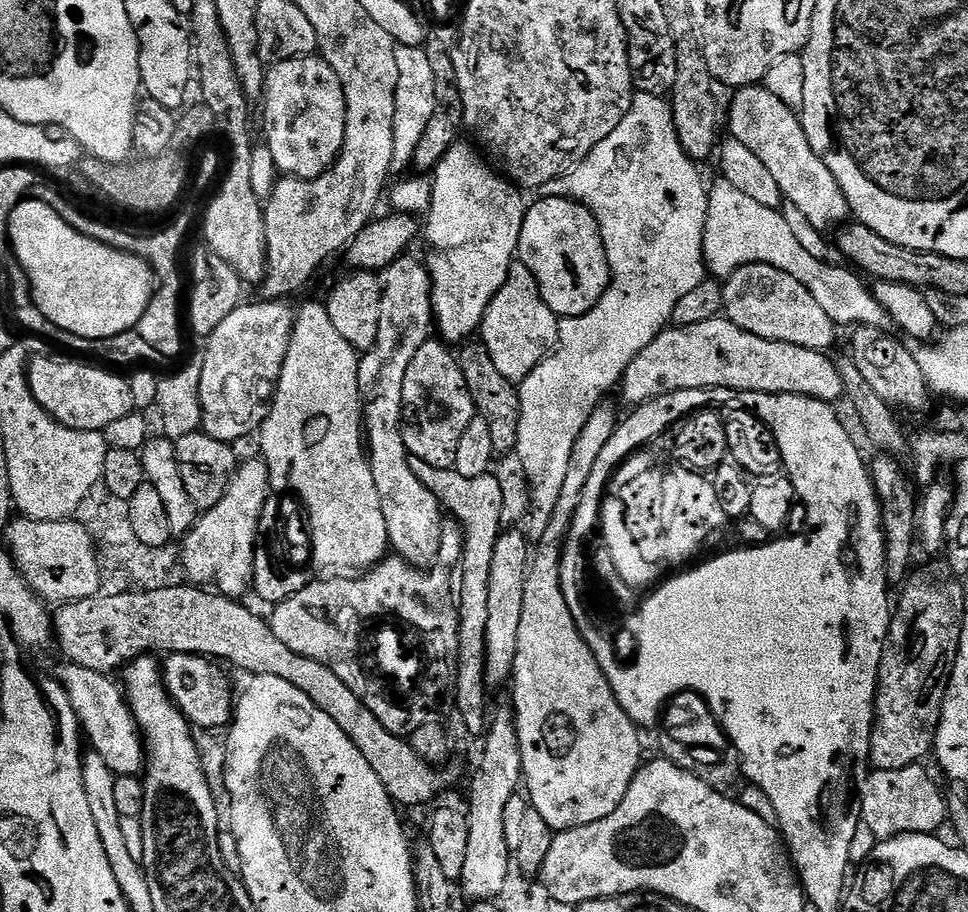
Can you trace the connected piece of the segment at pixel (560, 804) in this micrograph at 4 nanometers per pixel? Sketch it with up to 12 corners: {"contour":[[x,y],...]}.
{"contour":[[618,415],[570,450],[531,553],[510,704],[553,833],[614,814],[642,763],[566,606],[560,554]]}

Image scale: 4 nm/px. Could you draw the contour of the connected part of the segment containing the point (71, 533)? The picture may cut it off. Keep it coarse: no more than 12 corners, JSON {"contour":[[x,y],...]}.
{"contour":[[17,515],[6,539],[49,605],[99,595],[98,545],[75,518]]}

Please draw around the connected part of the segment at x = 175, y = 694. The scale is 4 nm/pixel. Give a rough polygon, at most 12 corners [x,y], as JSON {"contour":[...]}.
{"contour":[[169,653],[161,683],[197,729],[225,729],[234,692],[209,657]]}

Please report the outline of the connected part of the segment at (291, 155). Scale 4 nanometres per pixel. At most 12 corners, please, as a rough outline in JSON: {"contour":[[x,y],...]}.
{"contour":[[323,56],[275,61],[264,136],[277,173],[313,180],[346,138]]}

